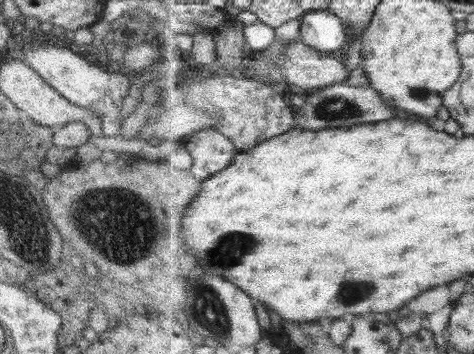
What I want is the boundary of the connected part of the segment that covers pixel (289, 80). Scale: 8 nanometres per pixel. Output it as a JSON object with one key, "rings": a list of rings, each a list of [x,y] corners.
{"rings":[[[301,36],[296,41],[292,41],[292,43],[282,43],[282,41],[274,40],[267,49],[256,54],[256,59],[280,66],[284,76],[286,76],[286,83],[289,88],[295,89],[303,95],[312,94],[336,83],[346,82],[350,74],[343,62],[339,62],[329,53],[306,45]]]}

